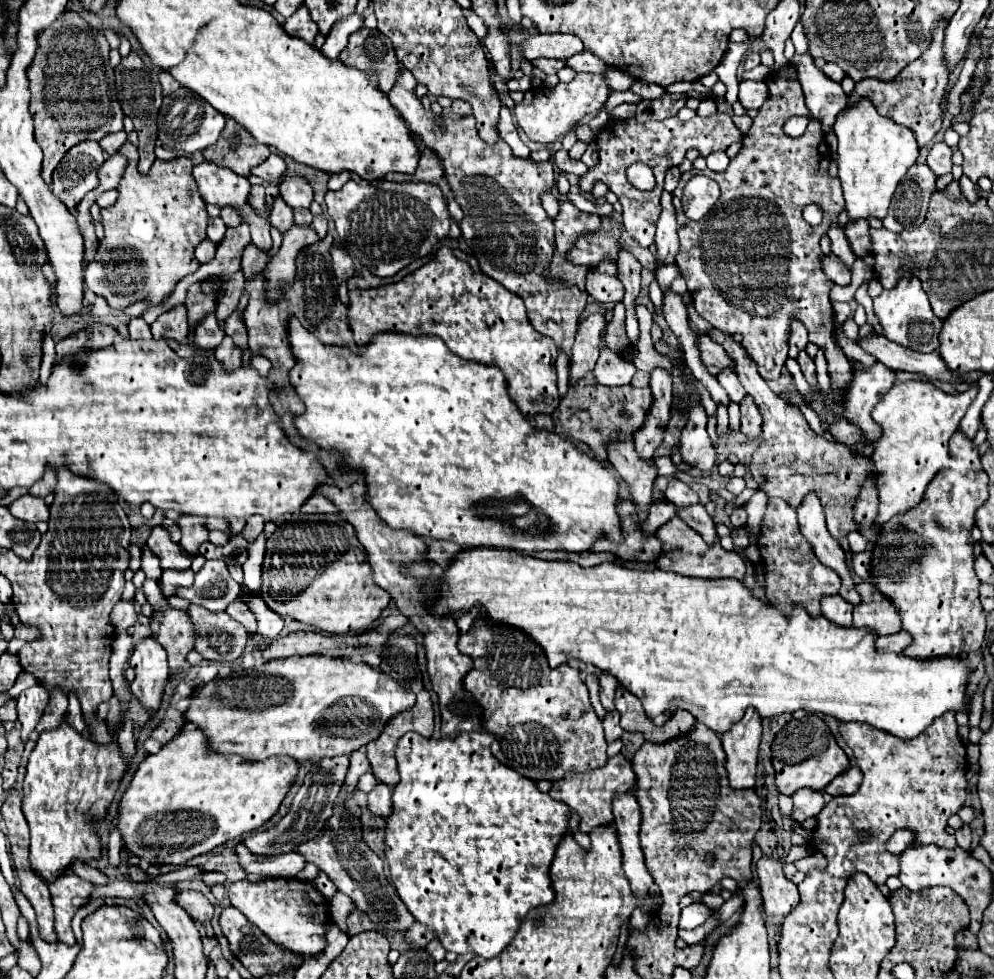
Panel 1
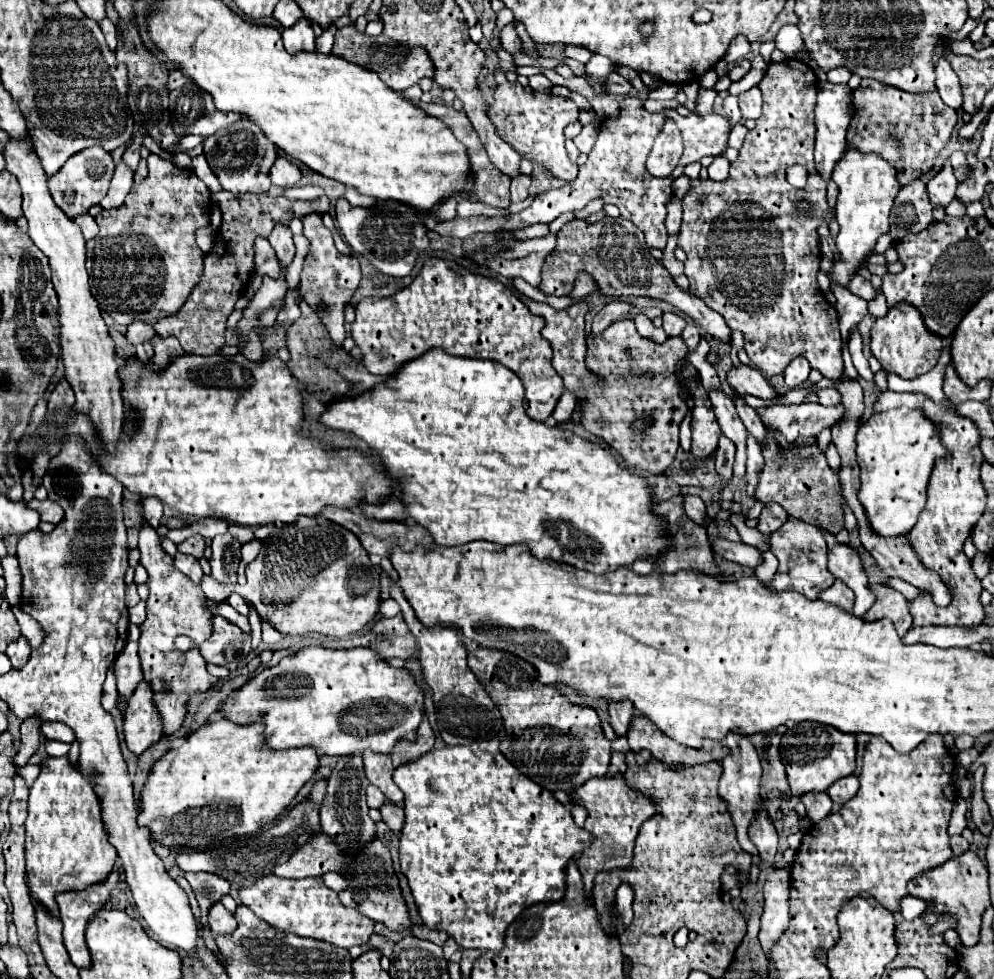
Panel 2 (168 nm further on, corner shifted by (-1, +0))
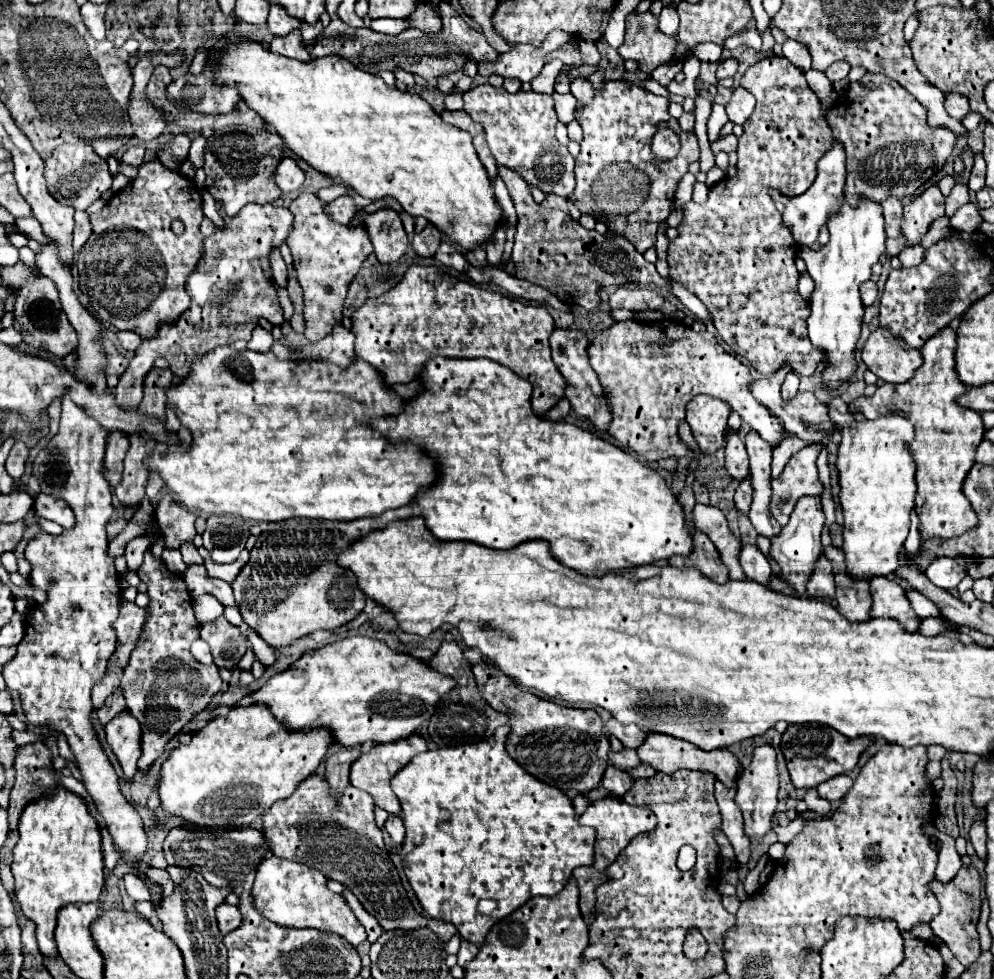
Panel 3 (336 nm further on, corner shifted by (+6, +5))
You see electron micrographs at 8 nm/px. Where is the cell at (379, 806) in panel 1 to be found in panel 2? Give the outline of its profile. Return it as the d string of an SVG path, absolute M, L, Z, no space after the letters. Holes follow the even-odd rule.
M385 803L379 811L381 811L381 815L383 815L383 821L389 825L389 829L391 829L393 833L401 833L403 821L405 821L403 807L401 807L401 805L393 805L393 803Z

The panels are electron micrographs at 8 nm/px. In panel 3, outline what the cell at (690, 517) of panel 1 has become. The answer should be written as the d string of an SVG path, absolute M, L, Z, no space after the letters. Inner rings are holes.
M742 544L740 548L740 566L746 572L746 578L752 578L760 584L768 584L772 568L766 556L754 544Z

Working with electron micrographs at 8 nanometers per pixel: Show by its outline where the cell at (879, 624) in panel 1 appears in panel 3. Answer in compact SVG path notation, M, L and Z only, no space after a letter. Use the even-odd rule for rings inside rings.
M874 576L870 580L872 586L872 610L870 616L882 616L882 618L894 618L898 620L908 632L916 632L920 626L920 620L916 616L916 612L912 610L906 592L902 586L898 586L896 582L884 578L884 576Z

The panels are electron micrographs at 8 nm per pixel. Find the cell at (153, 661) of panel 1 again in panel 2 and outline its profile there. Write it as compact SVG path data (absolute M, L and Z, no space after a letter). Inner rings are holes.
M141 681L123 715L123 739L133 755L141 755L161 739L161 719L155 711L151 685Z

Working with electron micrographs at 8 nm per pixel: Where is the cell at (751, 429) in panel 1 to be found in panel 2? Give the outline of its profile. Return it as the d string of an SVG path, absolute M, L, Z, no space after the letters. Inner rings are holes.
M747 437L747 497L755 499L755 485L759 483L759 473L763 471L763 455L757 441Z

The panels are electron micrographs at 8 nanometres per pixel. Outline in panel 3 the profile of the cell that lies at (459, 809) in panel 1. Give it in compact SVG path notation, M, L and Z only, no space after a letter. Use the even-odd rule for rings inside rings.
M490 736L486 740L480 740L476 744L460 744L460 746L446 746L446 748L438 748L438 750L428 750L428 752L422 752L418 756L414 756L406 768L402 768L396 776L392 776L390 780L390 786L394 790L394 794L398 796L400 800L400 806L402 806L402 820L404 820L404 826L406 826L406 838L404 838L404 844L402 844L402 850L400 850L400 856L404 860L404 872L408 876L408 882L420 902L420 906L424 908L424 912L430 916L430 918L438 918L438 920L444 920L444 922L450 922L456 926L458 934L480 946L488 934L488 930L498 922L502 920L504 916L508 916L510 912L514 912L516 908L520 908L528 898L532 896L554 896L558 894L568 878L572 876L572 870L576 866L584 866L584 864L592 864L594 860L594 844L596 840L596 831L589 826L580 826L578 820L576 820L576 814L574 814L574 808L572 808L572 802L570 798L560 792L558 788L552 788L548 784L540 784L540 780L536 780L534 776L528 776L528 772L524 772L508 754L506 754L506 748L504 748L504 736ZM482 898L492 898L496 900L498 908L490 914L490 916L484 916L476 910L476 902L482 900Z

